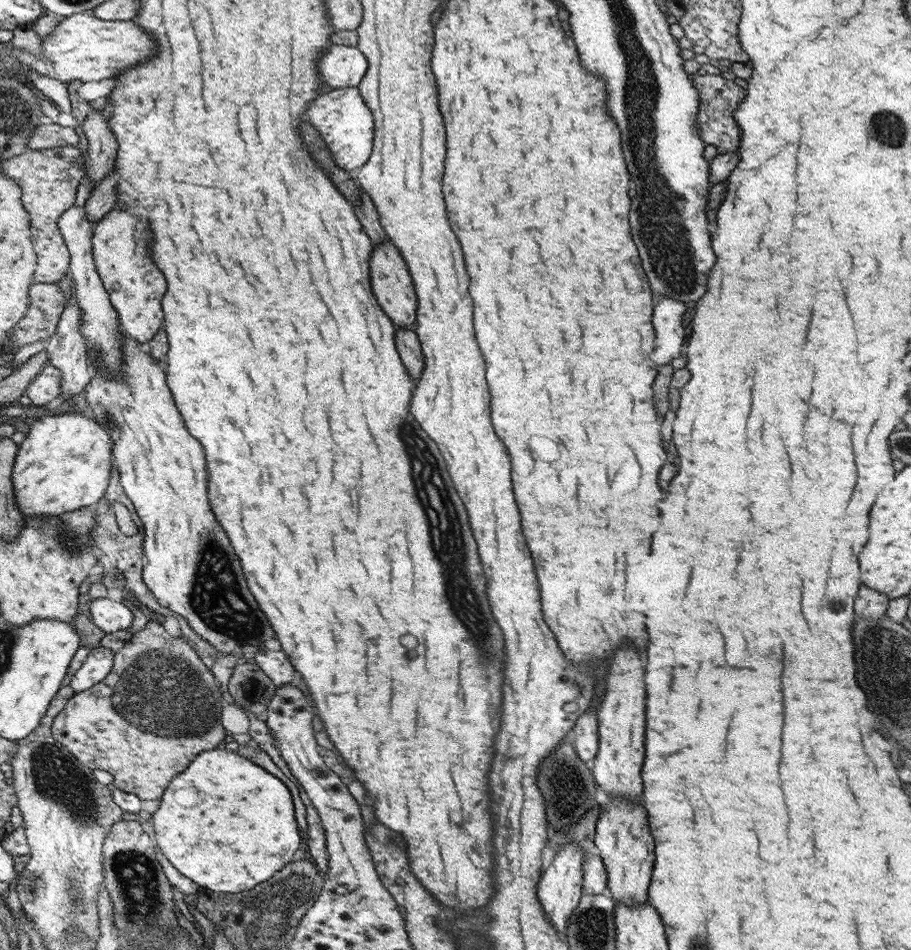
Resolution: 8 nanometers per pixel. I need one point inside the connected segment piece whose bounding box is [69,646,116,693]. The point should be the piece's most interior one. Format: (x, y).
(99, 662)

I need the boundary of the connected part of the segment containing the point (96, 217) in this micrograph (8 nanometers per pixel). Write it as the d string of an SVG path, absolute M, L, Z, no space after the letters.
M112 168L112 172L106 174L104 180L93 189L85 202L86 216L94 225L104 218L104 214L108 214L112 208L115 208L118 202L114 173L116 173L116 168Z

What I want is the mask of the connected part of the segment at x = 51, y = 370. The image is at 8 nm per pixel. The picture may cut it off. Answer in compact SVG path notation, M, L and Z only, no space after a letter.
M46 364L32 382L26 387L25 395L32 400L31 405L46 405L50 400L60 396L62 391L62 374L60 368Z

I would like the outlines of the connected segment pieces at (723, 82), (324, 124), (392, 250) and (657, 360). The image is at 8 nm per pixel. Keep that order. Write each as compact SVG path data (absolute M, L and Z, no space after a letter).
M690 74L690 80L698 92L699 108L696 114L696 128L698 128L698 136L702 138L702 142L706 145L712 144L716 146L718 154L726 154L726 152L736 152L740 146L740 126L734 120L733 112L737 110L742 101L746 90L738 86L734 81L727 80L719 75L698 75Z
M342 87L321 94L311 103L306 118L328 145L338 167L355 173L368 162L373 148L374 117L364 103L358 87Z
M390 240L382 245L374 246L369 266L370 282L374 296L395 326L415 330L418 301L406 261L402 258L398 248Z
M666 296L655 299L652 325L656 331L655 347L650 353L650 366L664 366L672 363L684 353L684 345L689 333L687 318L691 305Z

